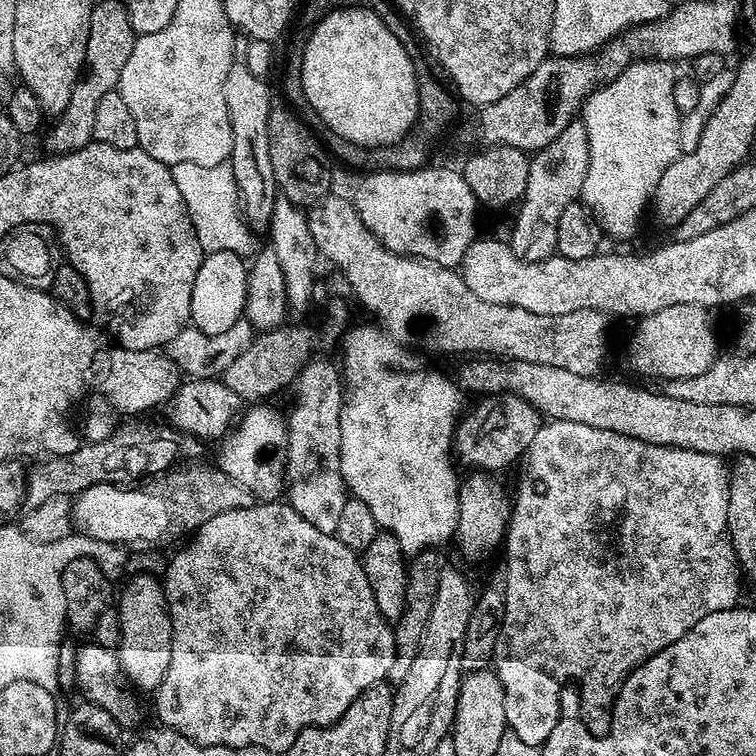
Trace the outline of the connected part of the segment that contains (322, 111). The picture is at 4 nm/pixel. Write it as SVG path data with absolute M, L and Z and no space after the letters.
M349 6L334 10L326 18L322 18L322 22L318 22L311 29L313 32L309 34L308 41L302 44L304 50L304 61L302 62L302 90L306 90L306 98L308 105L311 106L318 114L318 118L322 118L325 128L334 130L334 134L338 134L345 140L349 146L363 148L365 150L373 150L372 148L384 148L387 144L399 145L404 137L412 132L414 125L417 123L417 116L420 113L419 90L421 85L416 82L416 68L412 65L412 56L407 52L405 41L394 38L394 34L386 26L386 22L382 22L382 18L378 18L378 14L374 14L368 8L359 6Z

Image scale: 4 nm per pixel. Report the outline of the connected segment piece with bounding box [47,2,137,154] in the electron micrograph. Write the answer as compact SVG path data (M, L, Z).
M98 2L92 7L90 14L90 38L86 42L85 69L82 79L77 84L74 94L70 94L70 102L66 110L55 121L56 126L48 134L48 152L63 154L73 152L82 146L93 143L94 117L98 101L107 92L117 91L122 70L130 59L130 50L134 50L137 34L130 26L130 14L127 3L104 4Z

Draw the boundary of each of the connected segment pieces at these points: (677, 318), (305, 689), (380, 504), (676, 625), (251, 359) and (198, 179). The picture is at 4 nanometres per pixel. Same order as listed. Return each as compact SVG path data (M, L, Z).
M685 304L668 306L666 310L658 310L654 314L643 317L628 344L628 360L644 376L652 380L671 382L682 378L694 378L706 370L717 360L720 344L716 341L716 324L712 321L713 313L706 308L691 308Z
M254 502L254 503L253 503L253 504L252 504L252 505L251 505L251 506L250 506L250 507L249 507L249 508L243 508L243 509L242 509L242 510L226 510L226 511L225 511L225 512L223 512L223 513L222 513L222 514L218 514L218 515L217 515L217 516L215 516L215 517L214 517L214 518L210 518L210 519L209 519L209 520L207 520L207 521L206 521L206 523L205 523L205 524L203 524L203 525L201 525L201 526L200 526L200 527L198 527L198 528L196 528L196 530L195 530L195 532L194 532L194 537L196 537L196 544L188 544L188 545L186 545L186 546L185 546L185 548L184 548L184 549L182 549L182 550L181 550L181 552L180 552L180 553L178 553L178 554L177 554L177 556L176 556L176 557L174 557L174 558L173 558L173 560L171 560L171 559L169 559L169 560L168 560L168 561L167 561L167 564L166 564L166 577L167 577L167 576L168 576L168 580L167 580L167 579L166 579L166 583L165 583L165 584L164 584L164 595L165 595L165 596L167 596L167 597L168 597L168 613L169 613L169 614L170 614L170 618L171 618L171 619L172 619L172 645L171 645L171 646L170 646L170 666L169 666L169 667L168 667L168 669L167 669L167 670L166 670L166 678L165 678L165 679L164 679L164 681L163 681L163 682L162 682L162 683L161 683L161 684L160 684L160 687L159 687L159 688L157 688L157 689L156 689L156 691L155 691L155 693L154 693L154 699L156 699L156 716L157 716L157 718L158 718L158 719L160 719L160 720L157 720L157 721L159 721L159 723L160 723L160 724L161 724L161 725L163 725L163 727L166 727L166 728L173 728L173 729L174 729L174 730L175 730L175 732L177 732L177 733L178 733L178 734L182 734L182 735L183 735L183 736L185 736L185 738L186 738L186 739L187 739L187 740L193 740L193 742L194 742L194 743L195 743L195 744L205 744L205 746L222 746L222 745L223 745L223 744L225 744L225 746L227 746L227 747L228 747L228 748L265 748L265 750L266 750L266 751L268 751L268 753L270 753L270 754L283 754L283 752L285 752L285 750L287 750L287 749L288 749L288 748L289 748L289 747L290 747L290 746L294 746L294 738L298 738L298 734L302 734L302 730L306 730L306 729L307 729L307 728L326 728L326 727L328 727L328 725L329 725L329 724L334 724L334 723L336 723L336 721L337 721L337 720L340 720L340 719L341 719L341 718L342 718L342 714L346 714L346 710L350 710L350 706L351 706L351 705L352 705L352 704L353 704L353 702L354 702L354 701L355 701L355 700L357 700L357 699L358 699L358 698L359 698L359 697L360 697L360 696L361 696L361 695L362 695L362 694L363 694L363 692L365 692L365 691L366 691L366 690L370 690L370 689L371 689L371 688L373 688L373 686L374 686L374 685L376 685L376 684L378 684L378 683L381 683L381 682L384 682L384 681L387 681L387 680L388 680L388 671L389 671L389 670L390 670L390 666L394 666L394 658L395 658L395 657L396 657L396 634L395 634L395 631L394 631L394 628L393 628L393 625L392 625L392 624L391 624L391 623L389 623L389 621L387 621L387 620L385 620L385 618L384 618L384 616L383 616L383 614L381 614L381 613L380 613L380 611L379 611L379 610L378 610L378 602L374 602L374 590L370 590L370 578L366 578L366 570L365 570L365 569L364 569L364 565L363 565L363 563L362 563L362 560L361 560L361 557L360 557L360 556L359 556L359 555L358 555L358 554L357 554L357 553L356 553L356 552L355 552L355 551L354 551L354 550L350 550L350 546L346 546L346 545L345 545L345 544L344 544L344 543L343 543L343 542L341 542L341 541L340 541L340 540L339 540L339 538L337 538L337 537L336 537L336 535L334 535L334 534L333 534L333 533L332 533L332 532L331 532L331 531L328 531L328 532L324 532L324 531L325 531L325 529L324 529L324 528L323 528L323 527L321 527L321 526L312 526L312 525L311 525L311 524L310 524L310 522L308 522L308 521L307 521L307 520L306 520L306 518L304 518L304 517L302 517L302 515L301 515L301 514L298 514L298 512L297 512L297 511L296 511L296 510L294 510L294 509L293 509L293 508L292 508L292 505L291 505L291 504L289 504L289 503L287 503L287 502Z
M356 324L343 341L342 379L346 385L346 395L340 415L340 469L349 493L370 506L378 526L398 538L405 554L436 550L441 547L439 544L455 537L460 521L462 480L456 477L454 437L461 415L460 403L466 396L453 377L451 380L448 376L412 376L412 372L423 370L423 362L393 340L383 327L372 324Z
M548 420L547 422L541 423L538 434L534 434L534 442L528 447L528 455L522 464L522 469L523 468L524 477L520 480L520 489L517 490L516 496L514 492L514 503L510 508L510 521L506 539L502 544L503 551L508 551L508 572L506 571L505 581L506 596L510 602L514 602L514 607L505 615L504 625L500 627L500 641L496 647L494 671L502 682L502 690L506 698L506 722L508 723L508 728L514 734L518 734L518 738L522 738L522 742L526 742L526 746L539 748L541 744L546 742L546 738L550 738L550 730L554 730L554 726L560 721L562 715L560 695L563 694L564 687L566 687L567 684L577 684L577 686L580 687L580 708L584 711L584 713L582 713L583 719L587 721L593 729L607 729L612 723L612 710L616 702L616 695L620 692L625 678L628 677L634 669L645 664L651 656L657 656L659 652L666 650L666 646L678 642L678 638L682 638L682 634L686 634L698 622L702 622L702 618L706 618L706 614L714 614L718 610L730 610L731 608L737 607L739 600L736 599L740 596L740 584L742 588L742 573L737 565L736 556L732 552L732 541L728 538L728 477L730 475L730 468L719 456L704 454L698 450L658 446L650 442L642 442L638 438L630 438L626 434L614 434L610 430L598 430L594 426L582 426L582 422Z
M281 326L265 331L253 344L240 354L222 375L225 386L238 394L244 402L264 402L267 396L280 392L284 387L295 385L296 376L313 359L312 336L302 328Z
M178 162L171 165L171 169L174 183L178 185L178 191L182 194L182 202L186 202L194 234L198 234L198 242L204 253L229 252L241 258L255 257L258 251L258 236L244 221L231 163L203 168L198 166L198 162Z

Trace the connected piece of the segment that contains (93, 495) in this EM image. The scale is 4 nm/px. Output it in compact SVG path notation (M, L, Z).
M99 484L92 486L90 489L81 492L73 501L73 523L75 527L85 536L90 536L98 541L106 541L107 544L115 545L118 542L149 542L154 544L158 542L158 534L166 532L168 528L168 513L164 504L152 504L156 500L152 500L150 496L142 496L139 494L126 494L124 498L122 494L116 494L112 490L108 490L108 484Z

